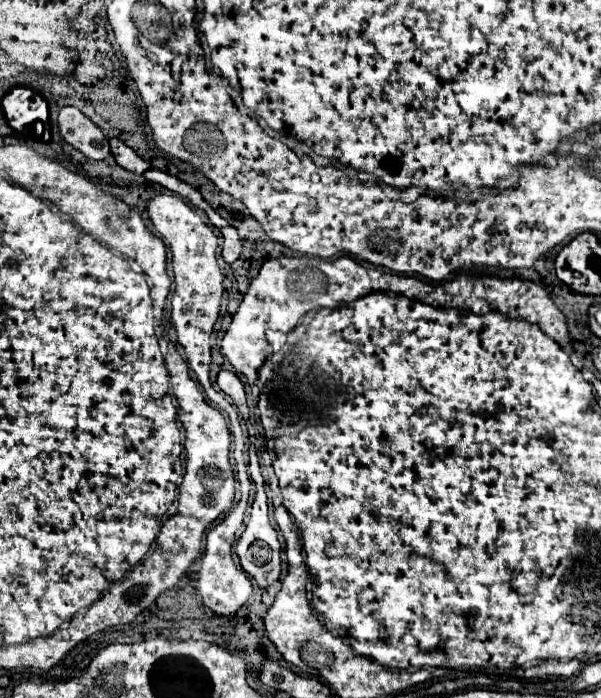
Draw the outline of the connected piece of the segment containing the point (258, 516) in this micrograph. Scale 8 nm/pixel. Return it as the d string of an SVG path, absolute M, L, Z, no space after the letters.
M257 490L255 493L245 533L241 535L235 551L239 555L241 567L257 581L259 587L267 587L279 579L279 575L281 575L281 541L279 541L279 533L269 523L269 507L267 507L267 496L264 490Z

